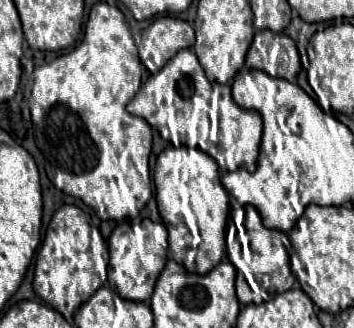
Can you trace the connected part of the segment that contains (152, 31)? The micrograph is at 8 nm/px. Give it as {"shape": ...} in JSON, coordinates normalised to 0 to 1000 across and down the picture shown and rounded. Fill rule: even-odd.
{"shape":[[[449,52],[404,91],[390,137],[393,174],[435,226],[506,155],[551,131],[545,82],[500,52]]]}

